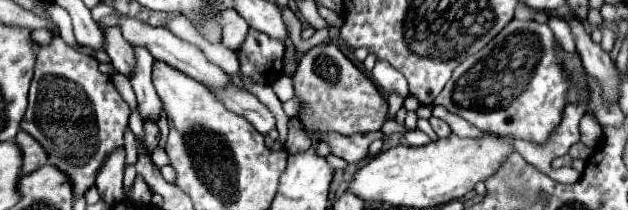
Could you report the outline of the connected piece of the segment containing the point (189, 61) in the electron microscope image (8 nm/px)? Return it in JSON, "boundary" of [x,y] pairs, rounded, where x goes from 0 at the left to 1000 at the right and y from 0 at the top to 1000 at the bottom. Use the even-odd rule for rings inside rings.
{"boundary":[[[166,81],[159,110],[169,119],[169,129],[175,129],[175,119],[191,119],[194,167],[201,176],[204,205],[210,205],[210,214],[232,214],[245,281],[261,290],[261,300],[268,300],[271,319],[277,319],[277,329],[283,329],[283,338],[290,338],[290,348],[296,348],[296,357],[303,357],[303,367],[309,367],[309,376],[315,376],[315,386],[322,386],[322,395],[331,395],[331,405],[338,405],[338,414],[357,414],[360,395],[366,395],[363,357],[360,357],[347,310],[334,300],[315,224],[309,224],[309,214],[299,205],[299,195],[283,186],[283,176],[274,167],[264,129],[242,129],[242,119],[226,110],[226,100],[220,100],[220,90],[210,90],[210,81]]]}

